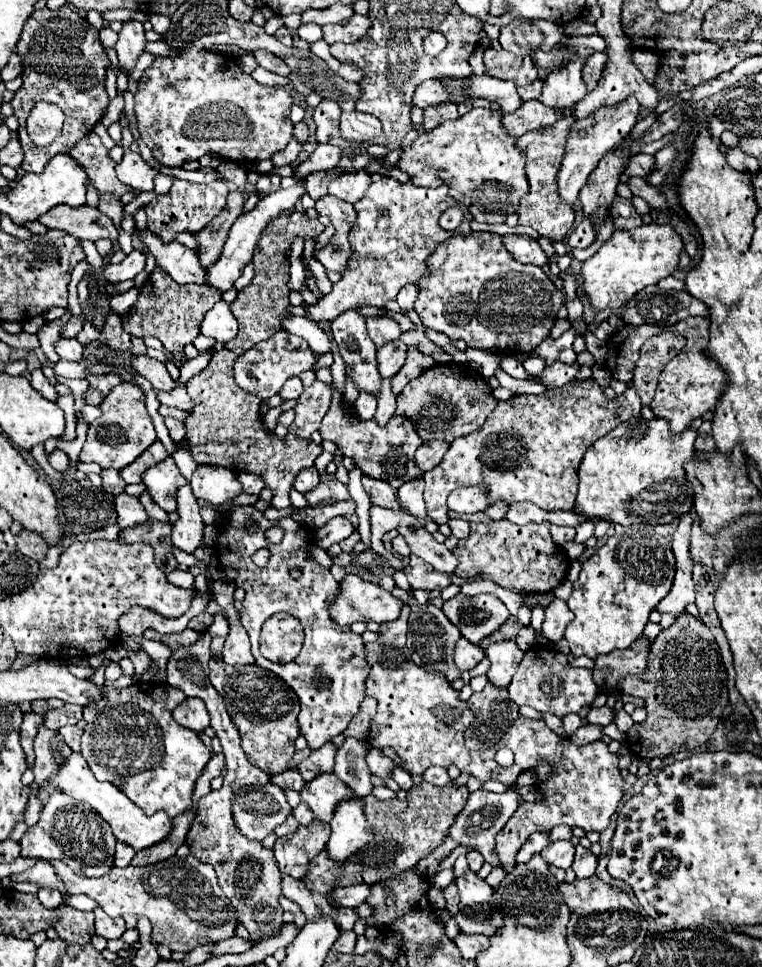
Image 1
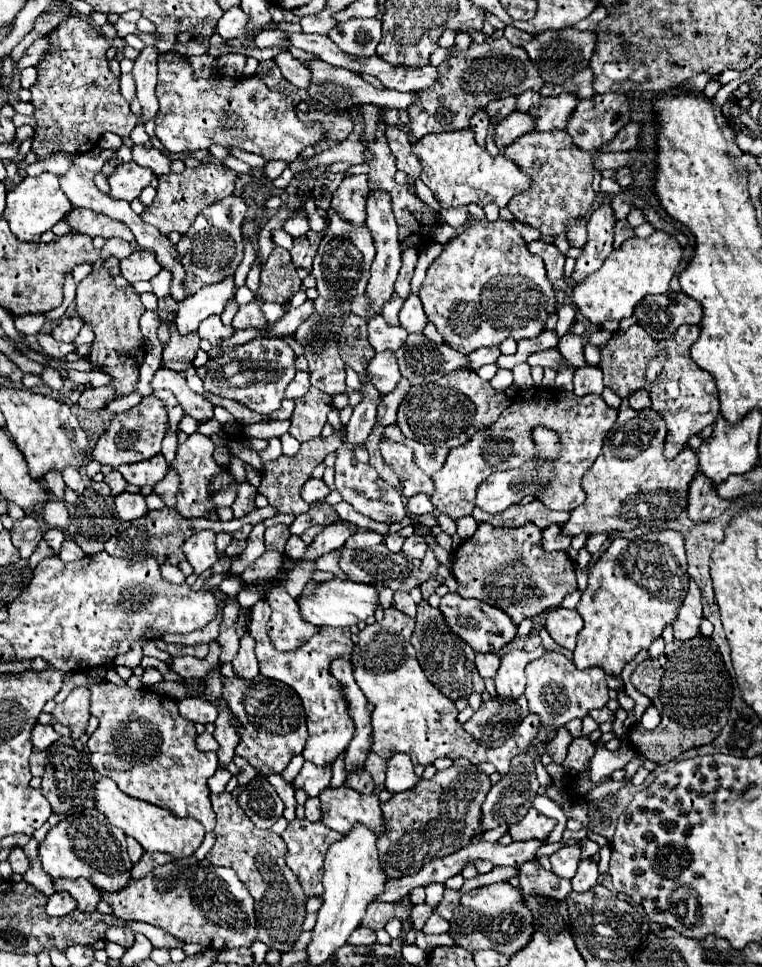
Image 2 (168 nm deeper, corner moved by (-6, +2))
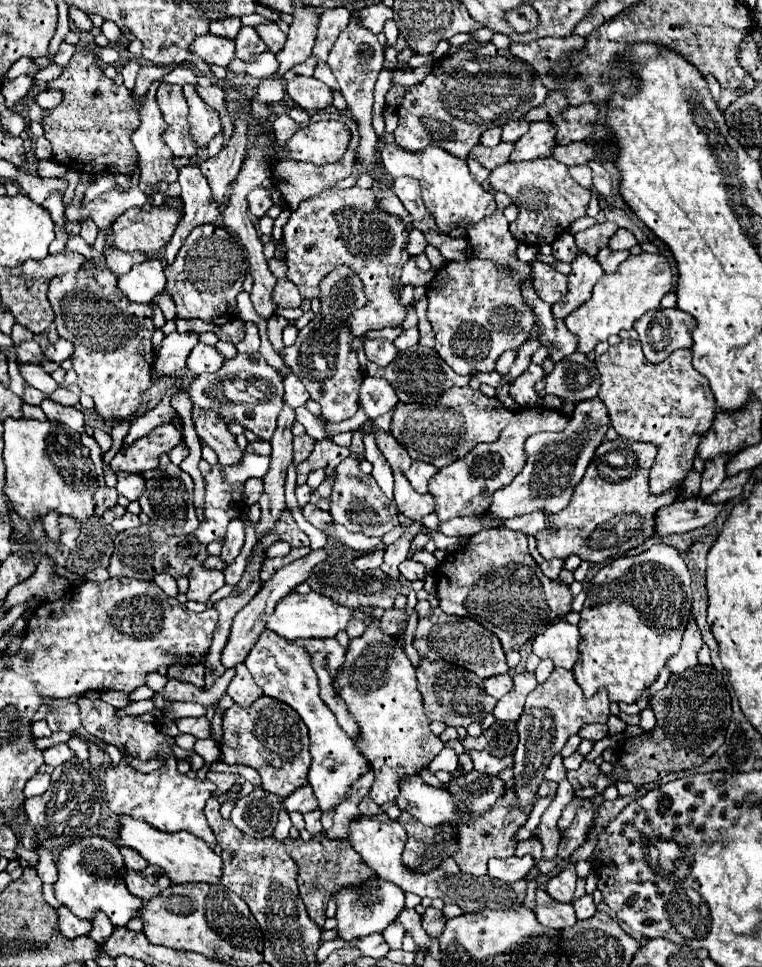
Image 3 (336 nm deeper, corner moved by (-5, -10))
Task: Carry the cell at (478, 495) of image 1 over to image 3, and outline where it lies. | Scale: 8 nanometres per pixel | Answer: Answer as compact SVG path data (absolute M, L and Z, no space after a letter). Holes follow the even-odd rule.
M588 398L580 400L570 416L570 424L562 432L538 432L526 440L526 466L524 470L512 480L512 484L496 490L492 494L492 504L488 514L492 518L518 518L530 514L534 510L546 510L550 514L560 512L568 506L574 488L580 484L594 450L602 444L606 430L610 426L610 418L602 400Z

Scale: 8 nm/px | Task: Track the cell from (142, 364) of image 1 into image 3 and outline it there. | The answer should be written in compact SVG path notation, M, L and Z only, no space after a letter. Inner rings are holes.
M194 406L192 422L198 438L218 454L220 464L234 464L242 458L242 450L238 448L234 436L226 428L226 422L218 414Z

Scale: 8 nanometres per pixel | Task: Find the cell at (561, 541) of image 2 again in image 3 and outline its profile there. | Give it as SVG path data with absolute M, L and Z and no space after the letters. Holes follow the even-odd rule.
M528 536L528 550L530 550L532 558L536 560L536 564L542 568L542 572L544 572L548 578L556 580L558 574L560 574L560 570L562 570L562 566L564 566L564 560L560 560L560 558L552 558L552 560L542 558L540 552L536 550L536 538L534 538L534 536Z

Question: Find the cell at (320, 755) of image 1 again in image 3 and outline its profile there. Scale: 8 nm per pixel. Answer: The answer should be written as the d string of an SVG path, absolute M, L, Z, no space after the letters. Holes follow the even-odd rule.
M310 784L302 786L302 788L296 788L286 800L284 800L284 806L288 812L292 810L298 810L302 814L306 812L312 812L312 810L318 810L318 800L314 796L314 790L310 788Z

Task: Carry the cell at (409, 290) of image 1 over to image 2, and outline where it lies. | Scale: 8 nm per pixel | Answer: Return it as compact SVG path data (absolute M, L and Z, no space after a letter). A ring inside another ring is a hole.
M411 294L407 300L405 300L405 306L399 314L399 324L407 330L407 332L421 332L427 324L427 316L423 312L423 306L421 306L421 300Z

